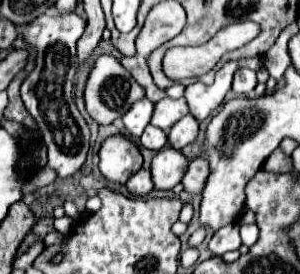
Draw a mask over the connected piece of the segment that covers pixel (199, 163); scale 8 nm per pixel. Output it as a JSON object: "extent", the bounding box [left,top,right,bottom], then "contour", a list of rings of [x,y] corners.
{"extent":[183,157,209,195],"contour":[[[197,157],[189,163],[189,169],[183,177],[183,187],[189,195],[201,195],[203,187],[205,187],[205,181],[207,181],[207,175],[209,175],[209,167],[207,167],[207,161],[203,157]]]}

